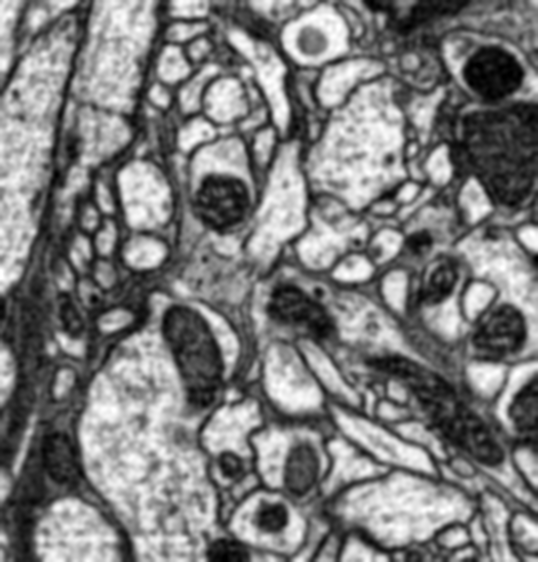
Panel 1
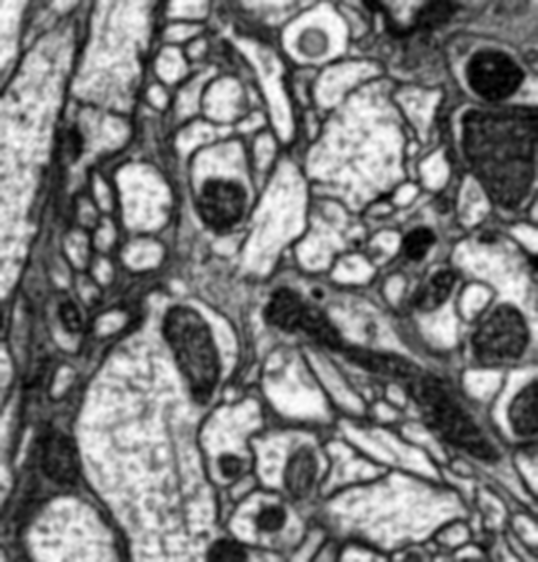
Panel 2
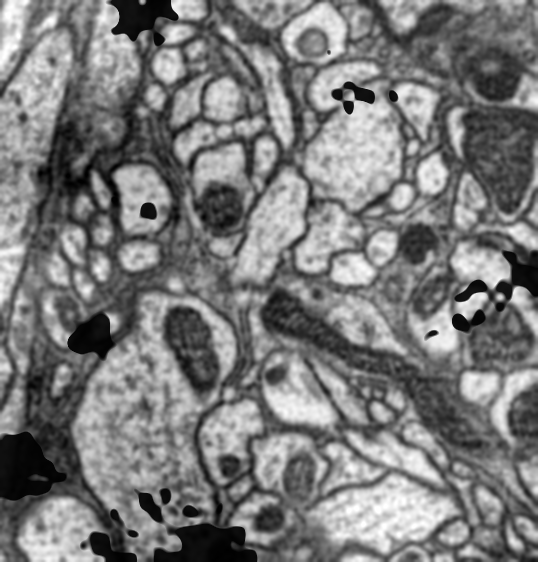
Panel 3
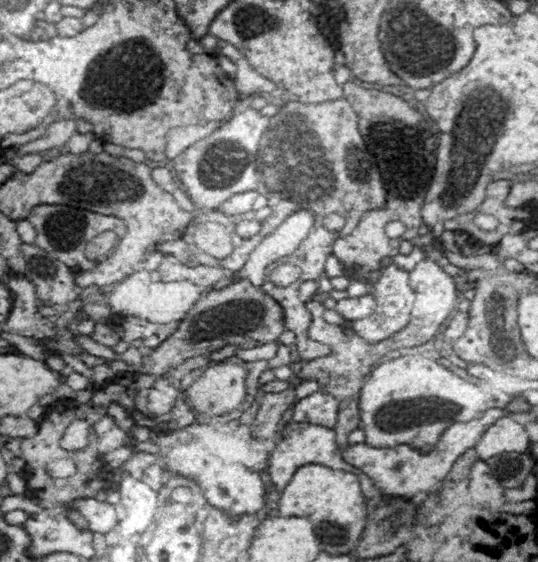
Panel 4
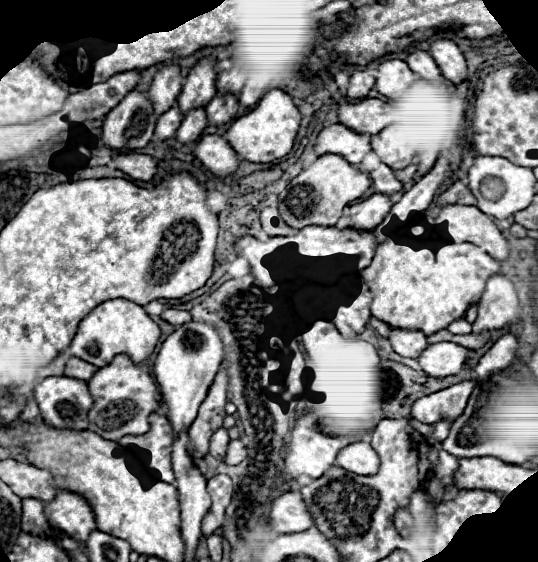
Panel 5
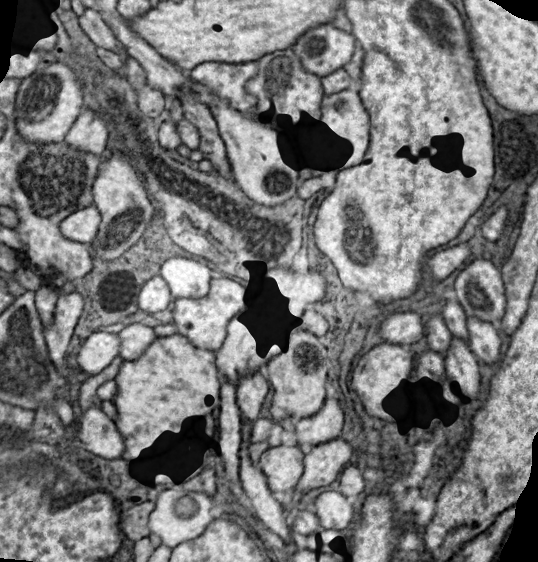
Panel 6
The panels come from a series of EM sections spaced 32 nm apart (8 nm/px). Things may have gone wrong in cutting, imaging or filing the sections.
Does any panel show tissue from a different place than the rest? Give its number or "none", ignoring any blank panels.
4

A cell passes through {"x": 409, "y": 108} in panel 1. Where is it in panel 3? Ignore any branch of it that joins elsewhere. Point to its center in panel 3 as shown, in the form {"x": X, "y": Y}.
{"x": 421, "y": 104}

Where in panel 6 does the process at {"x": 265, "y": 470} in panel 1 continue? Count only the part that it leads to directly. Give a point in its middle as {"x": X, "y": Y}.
{"x": 286, "y": 95}

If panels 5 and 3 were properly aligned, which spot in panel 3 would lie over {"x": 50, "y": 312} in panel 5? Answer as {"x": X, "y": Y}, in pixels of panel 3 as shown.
{"x": 176, "y": 482}

